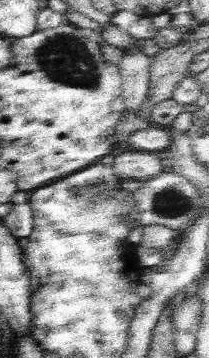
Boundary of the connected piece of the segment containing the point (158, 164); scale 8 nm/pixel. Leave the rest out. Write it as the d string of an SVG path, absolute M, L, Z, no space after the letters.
M124 151L113 161L116 174L124 180L148 181L162 174L162 158L158 153L148 151Z

